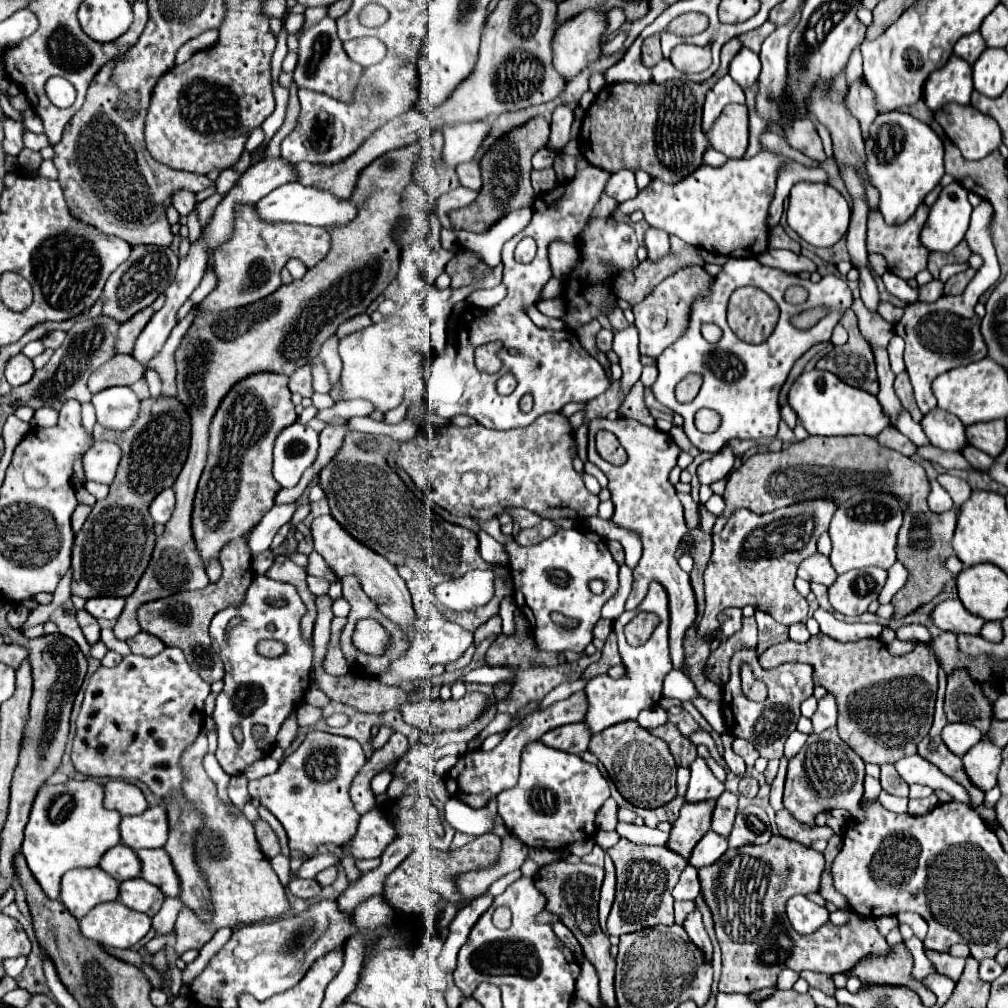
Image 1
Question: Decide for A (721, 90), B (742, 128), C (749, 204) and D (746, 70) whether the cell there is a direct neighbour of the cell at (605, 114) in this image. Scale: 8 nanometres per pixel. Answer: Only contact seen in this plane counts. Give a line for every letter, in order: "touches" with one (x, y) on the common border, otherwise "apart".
A: touches (703, 103)
B: touches (707, 139)
C: touches (677, 181)
D: touches (732, 60)

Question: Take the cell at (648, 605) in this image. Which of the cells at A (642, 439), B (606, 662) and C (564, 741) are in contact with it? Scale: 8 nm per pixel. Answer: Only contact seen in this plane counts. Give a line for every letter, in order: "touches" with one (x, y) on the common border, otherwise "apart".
A: touches (668, 611)
B: touches (617, 646)
C: touches (588, 727)

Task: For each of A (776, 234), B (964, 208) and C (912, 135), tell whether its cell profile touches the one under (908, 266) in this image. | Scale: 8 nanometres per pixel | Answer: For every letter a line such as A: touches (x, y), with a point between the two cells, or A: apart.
A: apart
B: touches (926, 218)
C: touches (897, 223)

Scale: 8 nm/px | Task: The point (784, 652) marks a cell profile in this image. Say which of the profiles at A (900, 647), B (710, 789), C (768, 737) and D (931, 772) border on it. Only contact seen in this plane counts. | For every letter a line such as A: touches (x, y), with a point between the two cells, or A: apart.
A: touches (899, 656)
B: apart
C: touches (791, 662)
D: touches (905, 757)

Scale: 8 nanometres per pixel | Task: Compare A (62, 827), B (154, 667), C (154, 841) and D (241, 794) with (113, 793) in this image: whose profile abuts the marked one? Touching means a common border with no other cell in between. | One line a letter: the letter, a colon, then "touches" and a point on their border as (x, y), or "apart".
A: touches (104, 804)
B: touches (116, 778)
C: touches (136, 814)
D: apart

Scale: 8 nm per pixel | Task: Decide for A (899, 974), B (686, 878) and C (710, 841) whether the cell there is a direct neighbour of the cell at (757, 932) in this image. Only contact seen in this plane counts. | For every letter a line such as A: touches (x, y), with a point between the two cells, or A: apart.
A: touches (868, 955)
B: touches (699, 881)
C: touches (715, 861)

